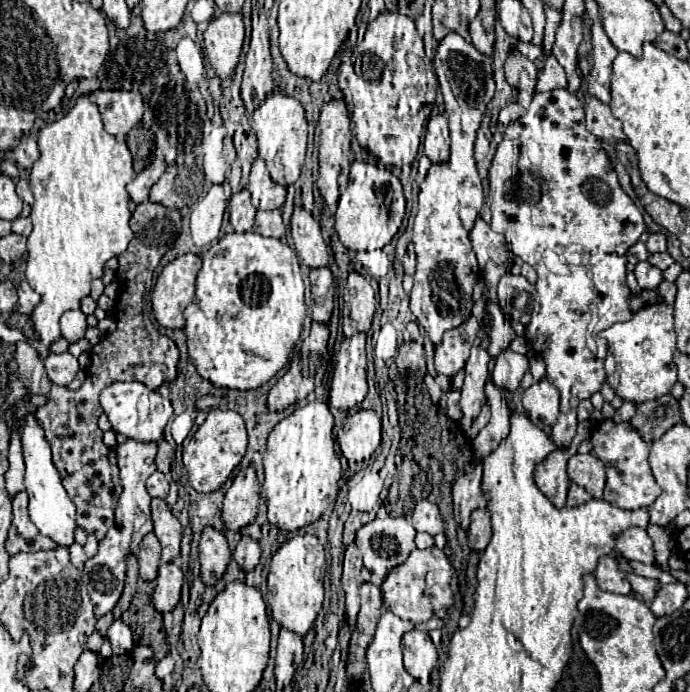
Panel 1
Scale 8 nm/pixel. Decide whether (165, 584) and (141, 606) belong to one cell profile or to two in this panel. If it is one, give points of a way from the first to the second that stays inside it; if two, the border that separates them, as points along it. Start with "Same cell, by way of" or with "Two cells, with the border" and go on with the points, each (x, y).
Two cells, with the border (155, 581), (155, 590), (152, 594), (151, 601), (154, 605), (154, 608), (156, 608), (158, 612), (163, 613)

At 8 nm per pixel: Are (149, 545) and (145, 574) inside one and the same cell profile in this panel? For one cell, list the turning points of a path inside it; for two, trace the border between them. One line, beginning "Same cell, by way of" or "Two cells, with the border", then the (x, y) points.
Same cell, by way of (145, 560)

